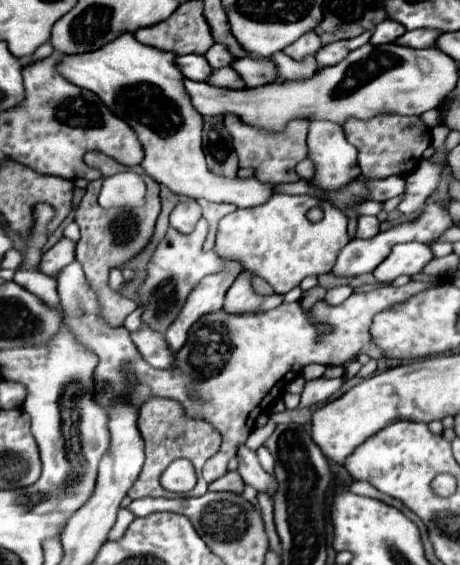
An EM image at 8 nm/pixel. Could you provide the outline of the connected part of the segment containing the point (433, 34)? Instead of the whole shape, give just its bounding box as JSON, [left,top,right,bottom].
[393,29,441,47]

